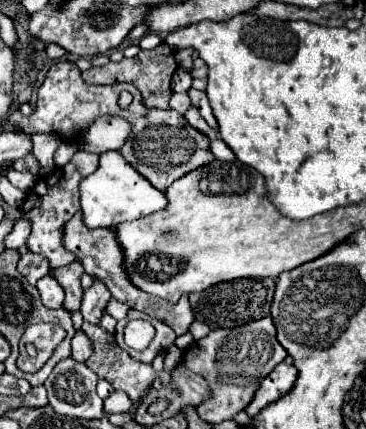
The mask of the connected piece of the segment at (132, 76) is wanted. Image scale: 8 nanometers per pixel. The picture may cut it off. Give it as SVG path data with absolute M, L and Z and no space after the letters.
M160 43L158 49L152 51L140 51L132 59L122 59L118 63L108 63L104 67L90 67L88 71L82 73L84 81L90 85L114 85L114 83L132 83L140 89L144 97L146 107L158 107L158 109L170 109L168 101L172 95L172 75L176 71L176 61L174 61L174 51L166 45Z

